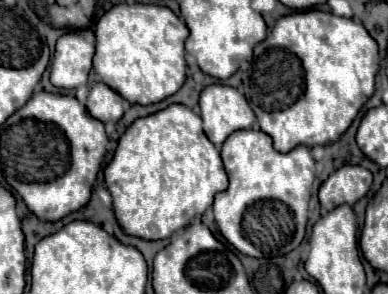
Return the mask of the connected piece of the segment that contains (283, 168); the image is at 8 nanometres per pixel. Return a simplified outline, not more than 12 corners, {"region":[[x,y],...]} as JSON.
{"region":[[260,129],[222,145],[220,233],[278,257],[306,233],[316,163]]}

